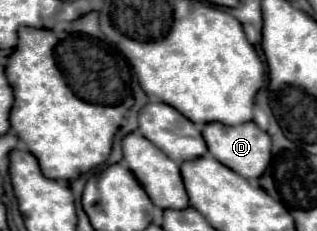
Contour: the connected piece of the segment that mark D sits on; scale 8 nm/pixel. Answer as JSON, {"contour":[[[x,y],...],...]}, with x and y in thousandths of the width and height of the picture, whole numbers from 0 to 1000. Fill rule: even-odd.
{"contour":[[[669,528],[637,563],[637,580],[656,623],[656,658],[688,701],[700,701],[726,736],[738,736],[751,762],[763,762],[776,779],[814,779],[839,745],[839,719],[852,710],[858,615],[852,615],[852,589],[833,563],[820,563],[801,528],[776,528],[757,545],[707,545],[707,537]]]}

